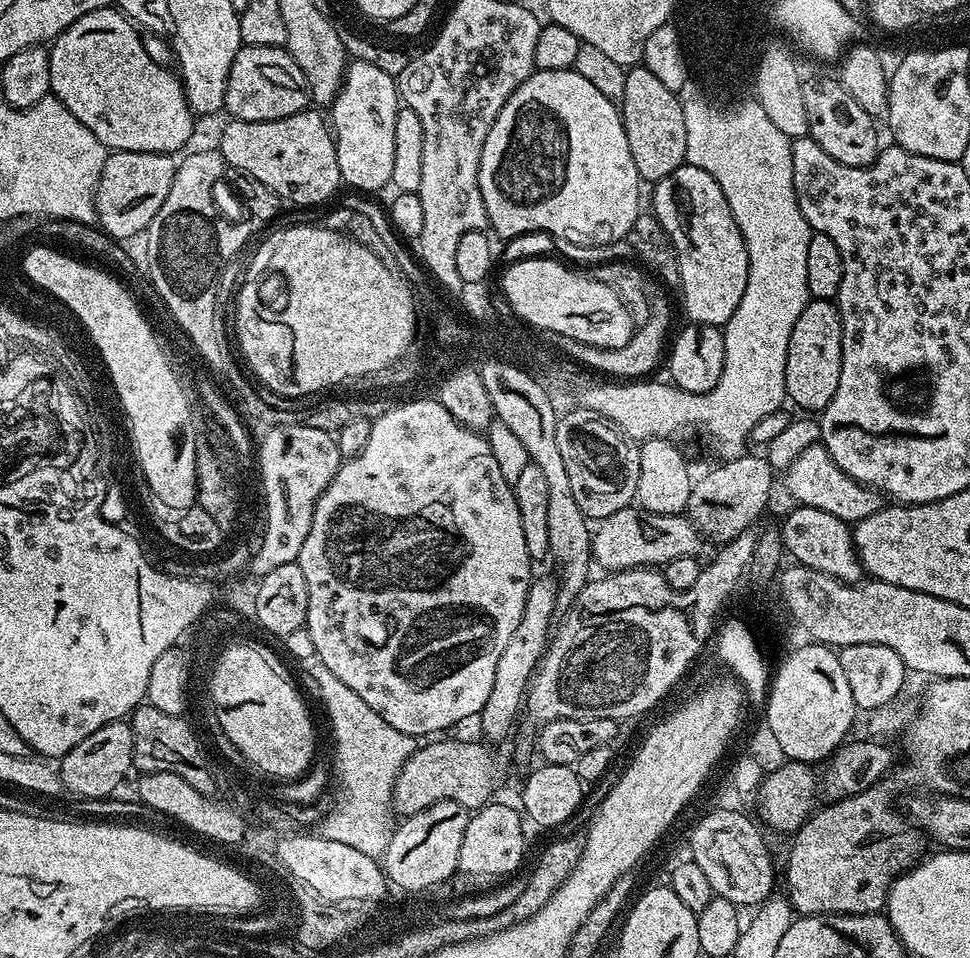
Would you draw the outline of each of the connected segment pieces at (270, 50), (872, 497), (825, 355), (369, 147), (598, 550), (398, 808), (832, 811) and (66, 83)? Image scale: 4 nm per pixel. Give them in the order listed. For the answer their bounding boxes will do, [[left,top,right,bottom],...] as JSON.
[[223,46,309,122],[782,443,886,526],[784,299,842,414],[330,60,401,192],[592,506,705,573],[392,738,500,818],[786,778,925,916],[48,7,194,154]]

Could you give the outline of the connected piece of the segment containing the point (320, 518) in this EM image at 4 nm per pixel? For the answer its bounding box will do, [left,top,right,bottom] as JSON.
[298,398,534,738]

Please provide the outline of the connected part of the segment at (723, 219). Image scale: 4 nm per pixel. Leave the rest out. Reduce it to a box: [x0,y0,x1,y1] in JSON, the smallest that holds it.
[650,162,748,324]

